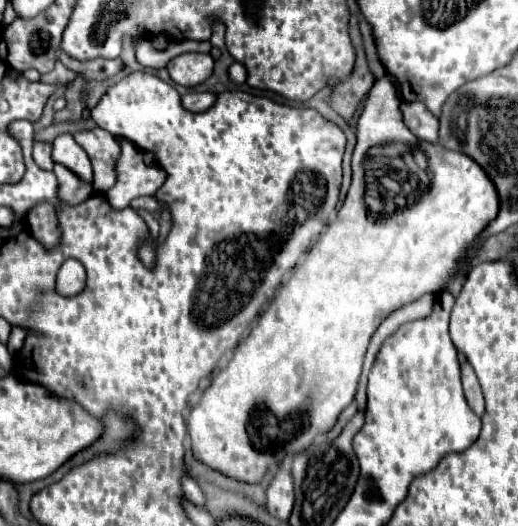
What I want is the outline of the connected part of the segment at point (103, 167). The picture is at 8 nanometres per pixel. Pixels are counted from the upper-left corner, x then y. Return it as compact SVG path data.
M101 127L95 129L81 129L75 133L75 141L87 151L93 163L93 189L95 193L107 193L117 183L117 157L119 145L111 133L103 131Z

